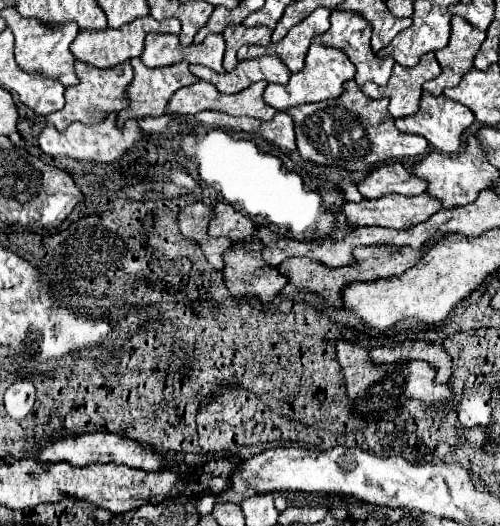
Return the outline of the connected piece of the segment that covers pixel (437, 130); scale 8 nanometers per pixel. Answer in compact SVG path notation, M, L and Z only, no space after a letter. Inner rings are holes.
M430 92L422 94L420 112L404 118L396 118L396 128L406 134L418 134L424 136L434 148L446 154L454 154L460 150L460 134L474 122L474 114L470 108L466 108L460 102L454 102L446 96L432 96Z

